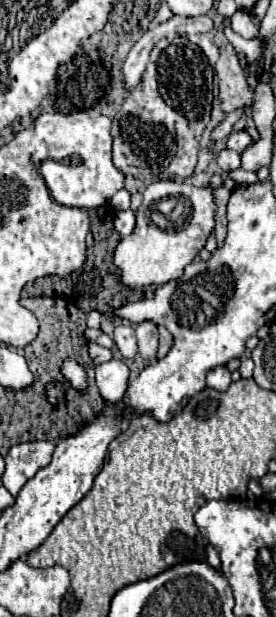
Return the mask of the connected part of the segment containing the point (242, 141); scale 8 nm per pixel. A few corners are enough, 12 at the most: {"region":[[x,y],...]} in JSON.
{"region":[[247,131],[229,135],[227,147],[243,153],[253,139]]}

